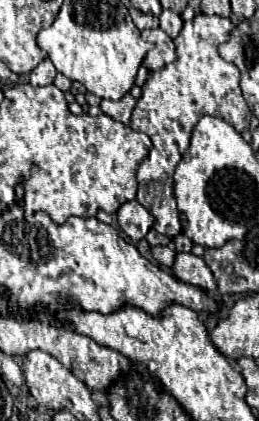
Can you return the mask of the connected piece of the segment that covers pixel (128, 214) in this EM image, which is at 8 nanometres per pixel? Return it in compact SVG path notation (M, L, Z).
M136 199L134 201L126 201L118 211L118 225L120 229L132 239L132 241L140 241L146 237L146 233L150 231L154 217L150 215L148 209L144 209Z

